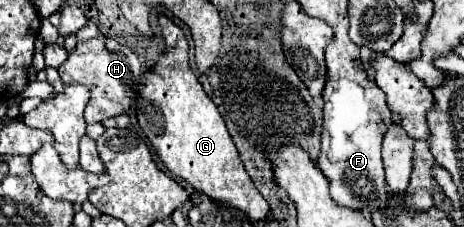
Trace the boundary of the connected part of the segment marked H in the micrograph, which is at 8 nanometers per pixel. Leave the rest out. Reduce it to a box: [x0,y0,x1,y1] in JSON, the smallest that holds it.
[59,38,143,124]

